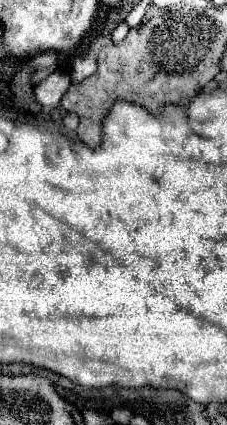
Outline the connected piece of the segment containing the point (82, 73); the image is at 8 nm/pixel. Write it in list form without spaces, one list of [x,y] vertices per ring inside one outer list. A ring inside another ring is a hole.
[[[80,55],[72,59],[72,69],[70,69],[70,77],[74,83],[90,77],[92,73],[96,73],[96,59],[90,55]]]

